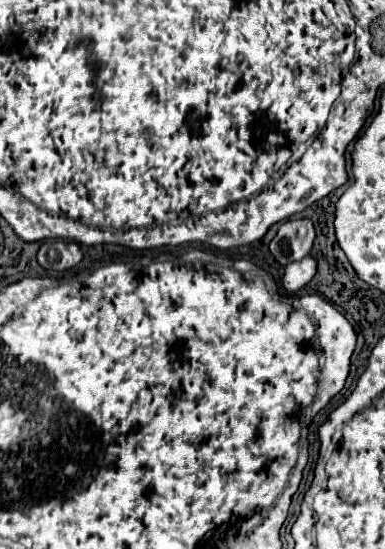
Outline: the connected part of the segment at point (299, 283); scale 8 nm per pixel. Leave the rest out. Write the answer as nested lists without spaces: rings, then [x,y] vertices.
[[[303,257],[301,261],[287,265],[285,275],[283,275],[283,287],[287,289],[287,293],[301,291],[315,275],[315,267],[317,267],[317,263],[313,257]]]

